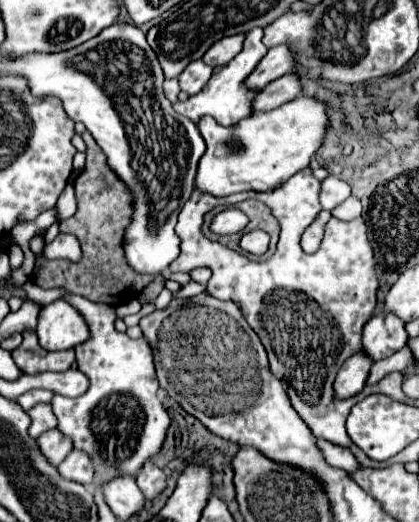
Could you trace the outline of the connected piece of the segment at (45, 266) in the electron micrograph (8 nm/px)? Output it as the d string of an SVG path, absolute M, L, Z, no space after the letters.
M90 132L82 134L88 150L86 150L86 166L80 172L80 176L74 180L74 190L76 190L76 200L78 200L78 210L72 218L62 220L60 222L60 232L66 234L74 234L82 246L82 258L78 262L70 262L70 260L48 260L42 254L36 256L36 266L34 266L34 284L38 284L40 288L66 288L72 294L80 294L92 302L104 302L110 306L120 306L132 298L136 298L152 280L154 276L150 274L138 274L136 270L130 268L130 264L126 262L124 250L122 250L122 242L124 242L124 232L132 222L132 214L134 214L134 196L130 194L130 190L126 190L126 184L108 168L106 156L102 154L102 148L98 148L98 144L94 142Z

